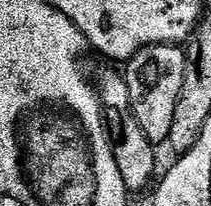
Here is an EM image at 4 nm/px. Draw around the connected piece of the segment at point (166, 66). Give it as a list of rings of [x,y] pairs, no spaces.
[[[146,45],[124,66],[131,111],[139,127],[143,127],[143,135],[154,143],[168,142],[171,135],[175,103],[179,103],[179,90],[183,87],[184,66],[185,51],[181,45]]]

